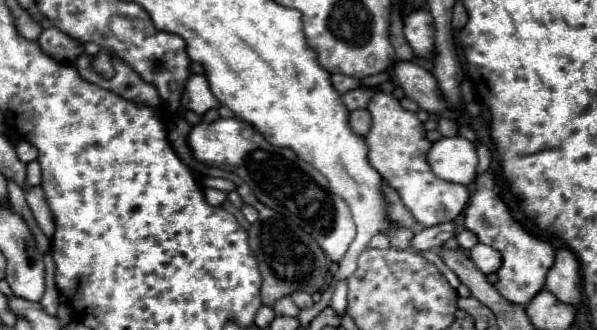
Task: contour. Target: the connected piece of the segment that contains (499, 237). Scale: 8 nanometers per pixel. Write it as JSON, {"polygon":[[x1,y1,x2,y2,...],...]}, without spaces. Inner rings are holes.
{"polygon":[[483,173,477,177,477,189,473,197,469,199,467,211,465,211,465,229,477,235,479,243,485,243,489,247,495,247,503,255,503,265,497,271,499,281,495,283,495,289,511,303,527,305,539,289,545,287,547,269,551,269,555,261,555,251,551,243,545,243,533,235,529,235,509,213,507,205,499,197,499,189,495,187,495,181,491,173]]}

